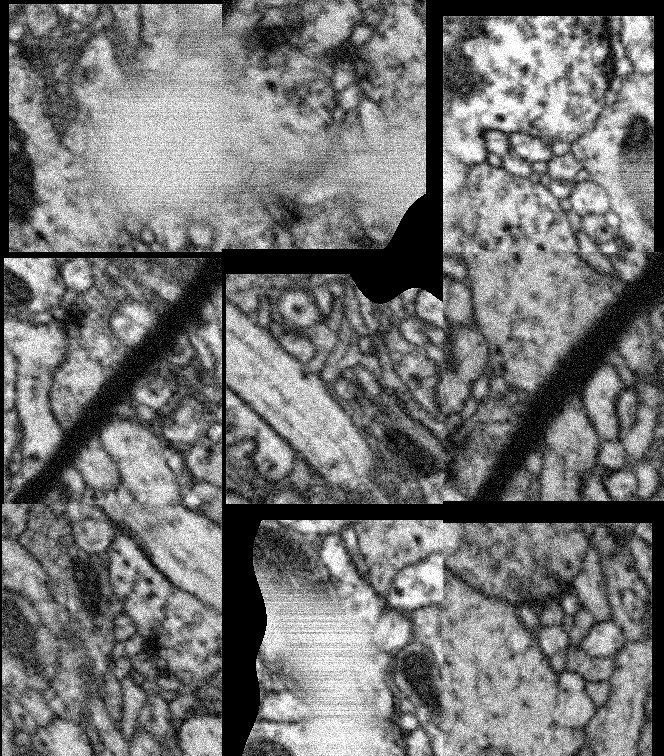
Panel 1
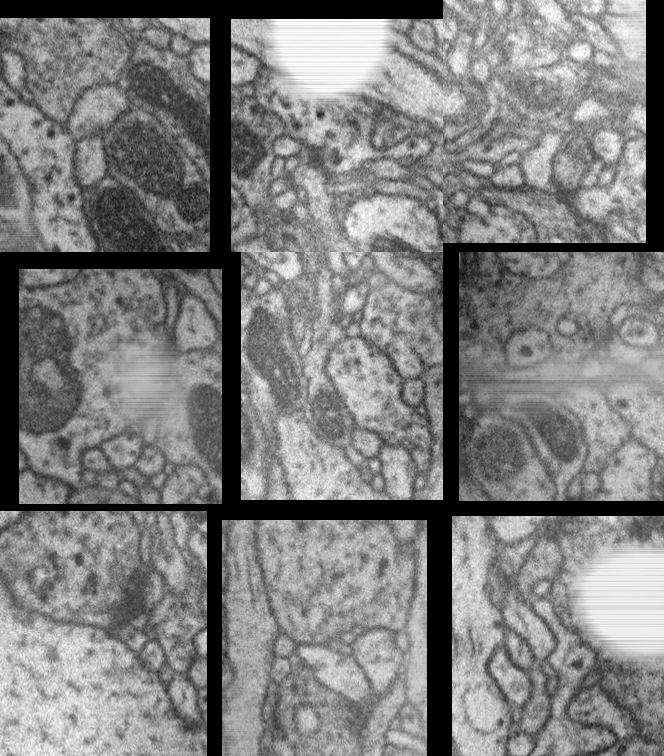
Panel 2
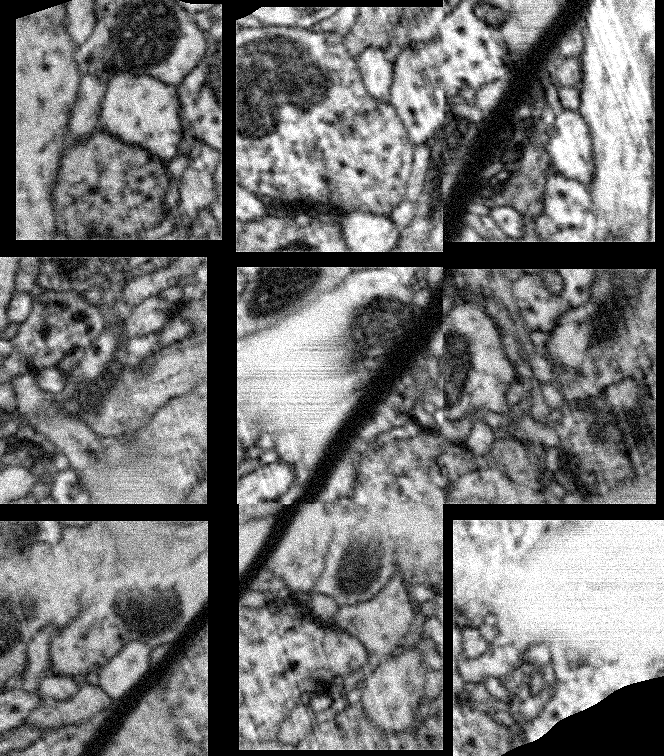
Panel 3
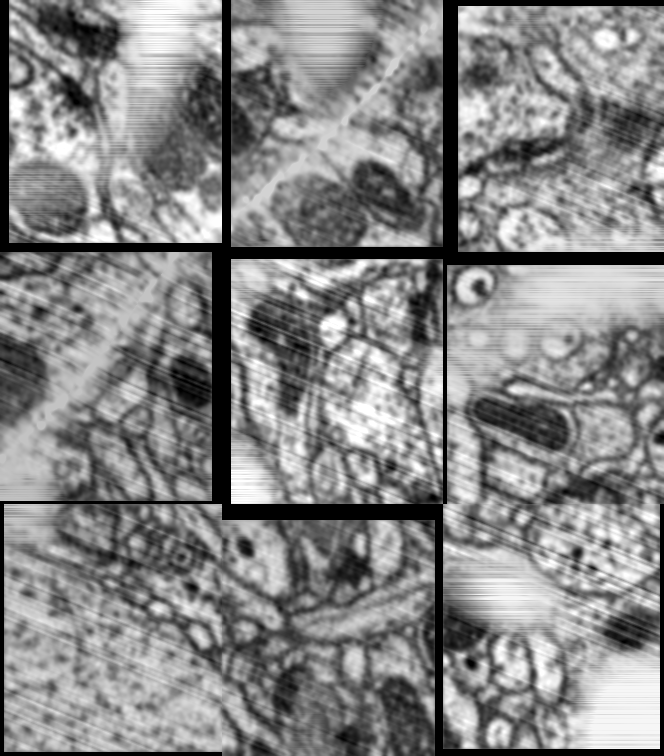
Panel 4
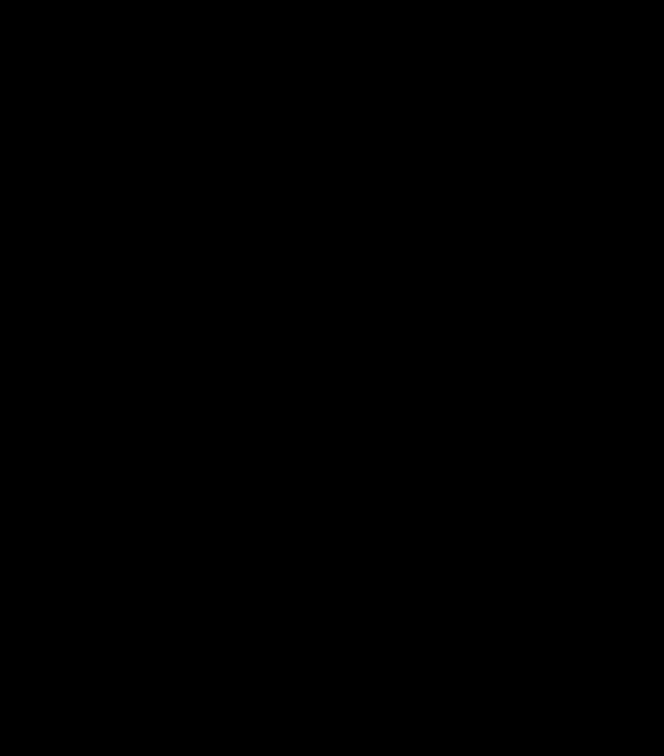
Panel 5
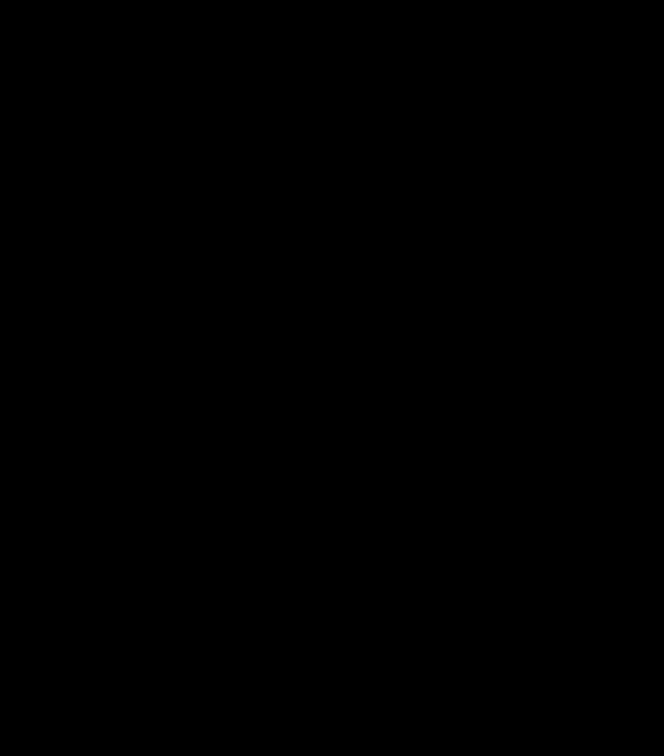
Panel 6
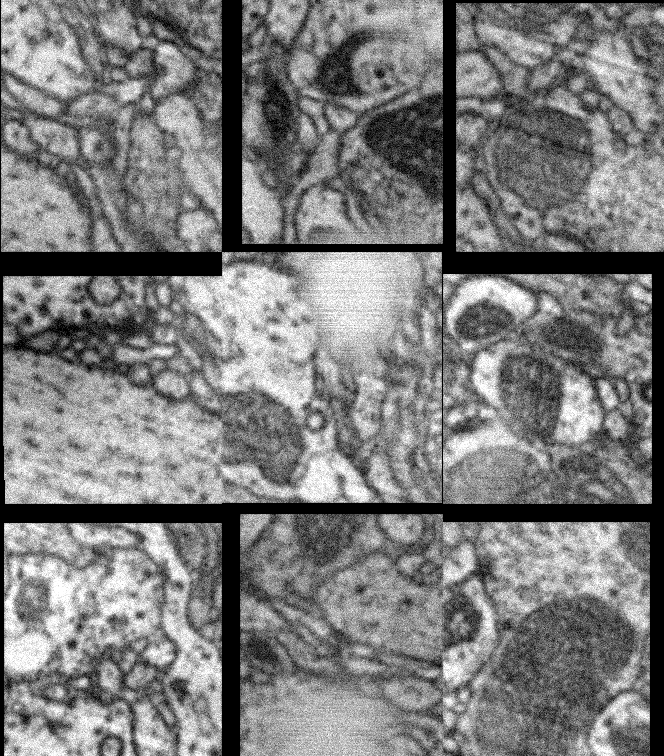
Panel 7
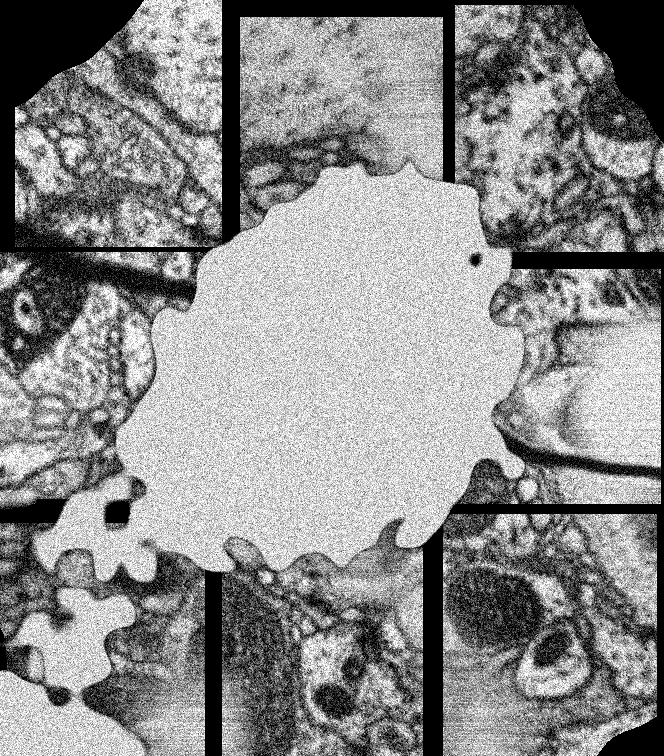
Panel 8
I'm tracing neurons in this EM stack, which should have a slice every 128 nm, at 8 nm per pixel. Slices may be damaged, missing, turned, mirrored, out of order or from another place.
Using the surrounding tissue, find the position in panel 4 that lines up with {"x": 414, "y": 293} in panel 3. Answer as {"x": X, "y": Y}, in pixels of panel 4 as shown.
{"x": 252, "y": 293}

